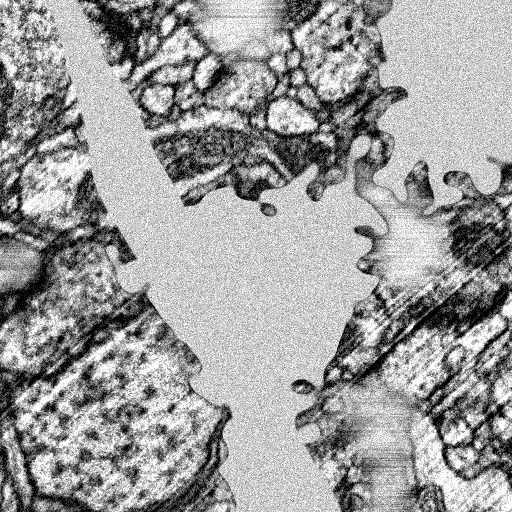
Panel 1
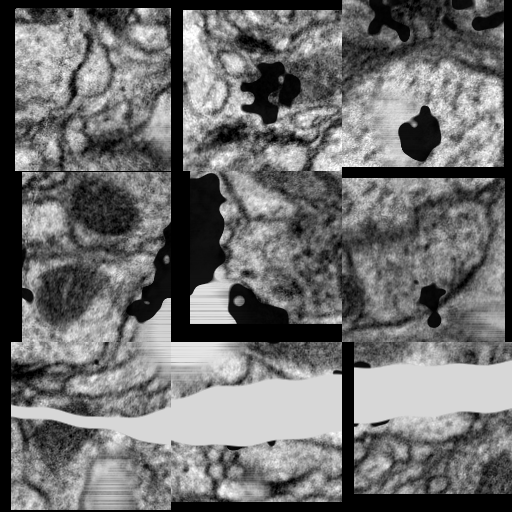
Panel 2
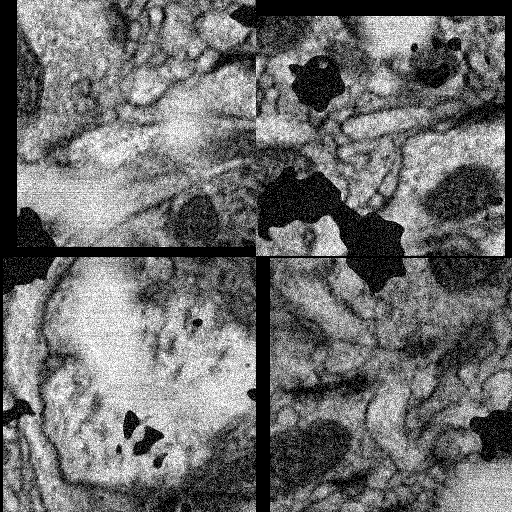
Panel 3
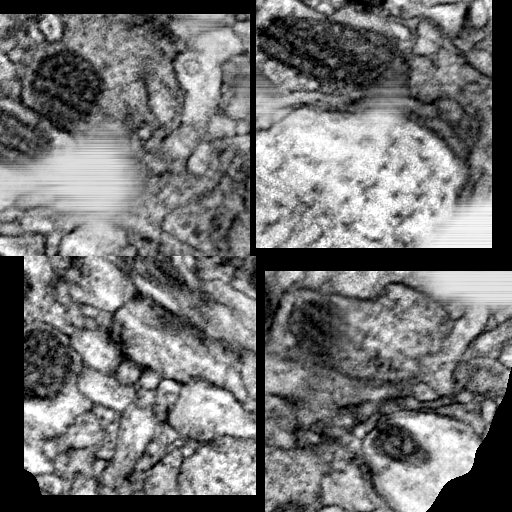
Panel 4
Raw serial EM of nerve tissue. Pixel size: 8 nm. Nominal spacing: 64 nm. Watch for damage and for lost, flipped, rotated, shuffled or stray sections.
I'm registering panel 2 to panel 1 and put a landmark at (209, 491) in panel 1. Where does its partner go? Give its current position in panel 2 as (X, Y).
(345, 55)

